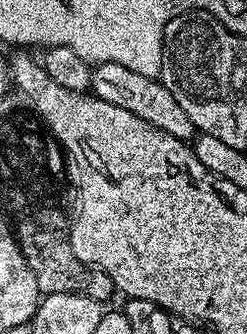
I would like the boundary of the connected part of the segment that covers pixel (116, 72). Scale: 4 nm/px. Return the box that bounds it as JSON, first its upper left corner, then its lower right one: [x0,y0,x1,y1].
[90,62,197,141]

